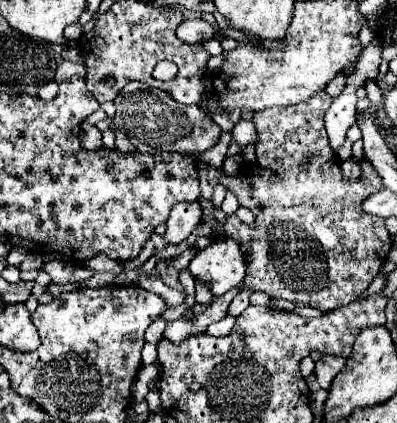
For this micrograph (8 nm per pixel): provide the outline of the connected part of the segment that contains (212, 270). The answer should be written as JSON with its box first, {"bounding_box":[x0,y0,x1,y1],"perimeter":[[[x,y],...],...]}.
{"bounding_box":[189,239,247,295],"perimeter":[[[231,239],[211,241],[203,251],[199,251],[189,263],[189,273],[209,285],[213,295],[223,295],[243,283],[247,265],[239,245]]]}

